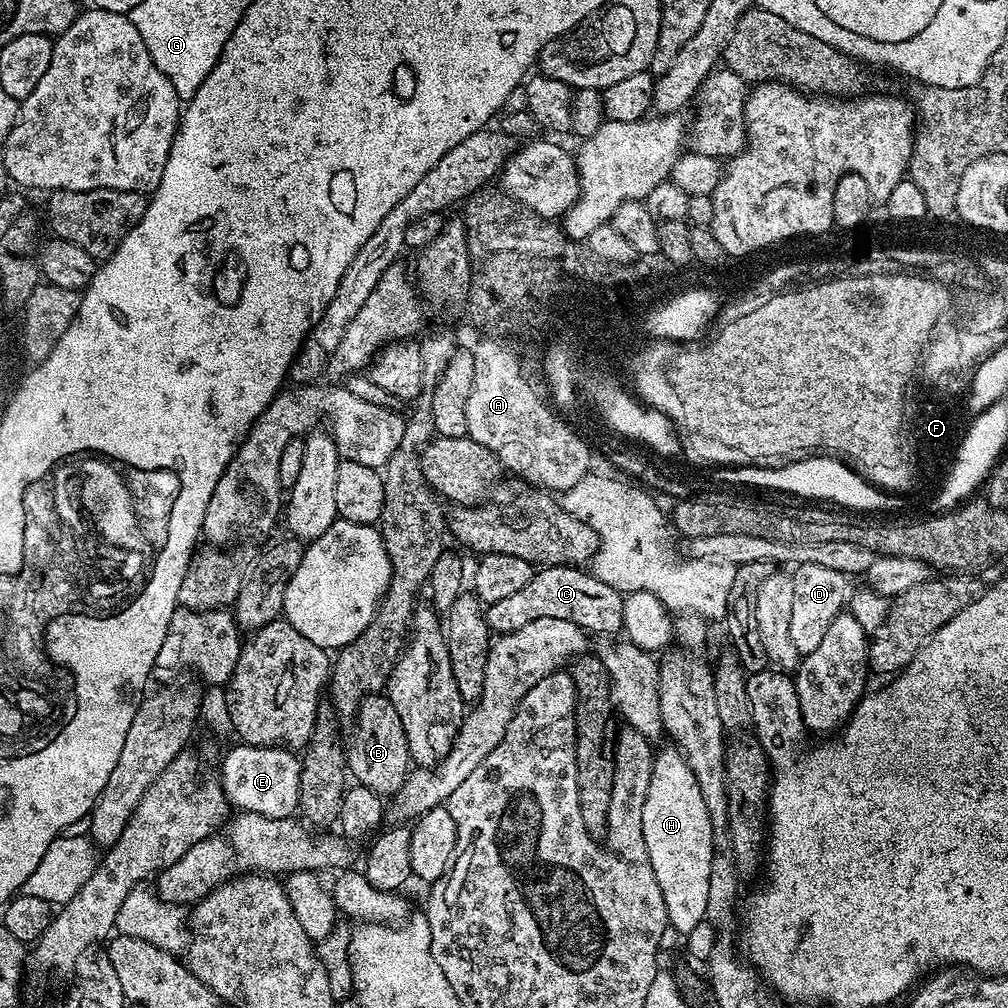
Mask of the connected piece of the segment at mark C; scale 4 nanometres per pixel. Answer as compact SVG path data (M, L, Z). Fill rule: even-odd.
M554 564L533 571L524 589L486 608L489 629L496 634L522 630L522 626L534 622L534 618L566 618L566 622L574 622L588 634L619 633L624 627L624 596L583 567Z

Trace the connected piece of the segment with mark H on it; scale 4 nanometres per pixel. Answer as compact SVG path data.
M675 746L667 747L661 752L659 749L652 757L650 790L646 790L646 802L642 805L642 838L646 838L646 854L650 854L654 878L658 878L658 886L662 886L668 927L686 938L694 926L705 923L710 866L718 849L694 770L690 770L686 758Z

